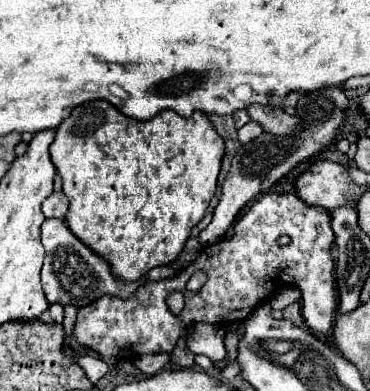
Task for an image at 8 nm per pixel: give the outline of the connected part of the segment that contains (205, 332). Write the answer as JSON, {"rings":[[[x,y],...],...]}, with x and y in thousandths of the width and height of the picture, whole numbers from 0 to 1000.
{"rings":[[[524,831],[514,841],[514,857],[503,862],[508,893],[535,908],[557,908],[573,923],[595,923],[611,898],[605,898],[605,857],[611,847],[584,831]]]}

